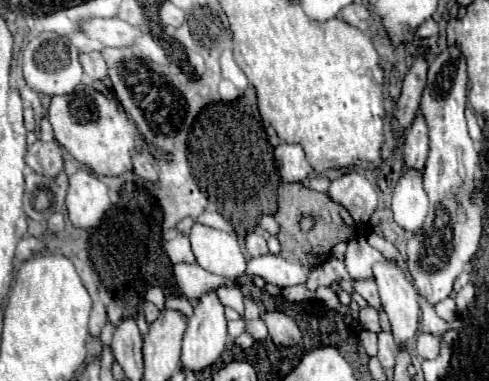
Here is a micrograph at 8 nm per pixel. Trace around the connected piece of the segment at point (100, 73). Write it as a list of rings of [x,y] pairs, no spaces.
[[[98,52],[80,54],[80,64],[92,80],[104,80],[106,78],[106,62],[102,60],[102,56]]]

